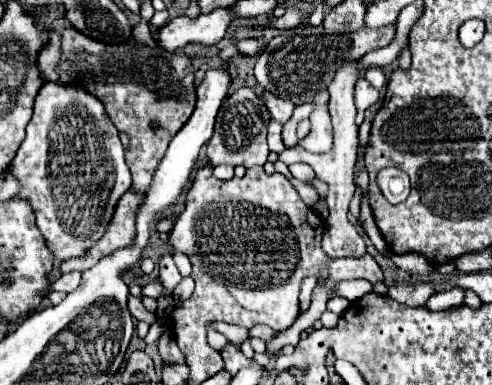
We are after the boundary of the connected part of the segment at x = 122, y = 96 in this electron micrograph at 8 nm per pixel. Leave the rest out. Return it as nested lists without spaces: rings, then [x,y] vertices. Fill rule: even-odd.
[[[55,19],[51,25],[51,41],[39,55],[39,69],[45,81],[81,83],[89,93],[99,97],[113,125],[125,131],[131,139],[131,149],[125,153],[133,175],[133,187],[145,193],[153,173],[165,155],[173,135],[185,125],[195,109],[193,67],[185,53],[167,53],[151,37],[147,23],[135,27],[135,39],[123,45],[99,43],[77,31],[67,19]],[[175,83],[179,89],[175,93]],[[149,121],[159,121],[159,129],[151,129]]]

